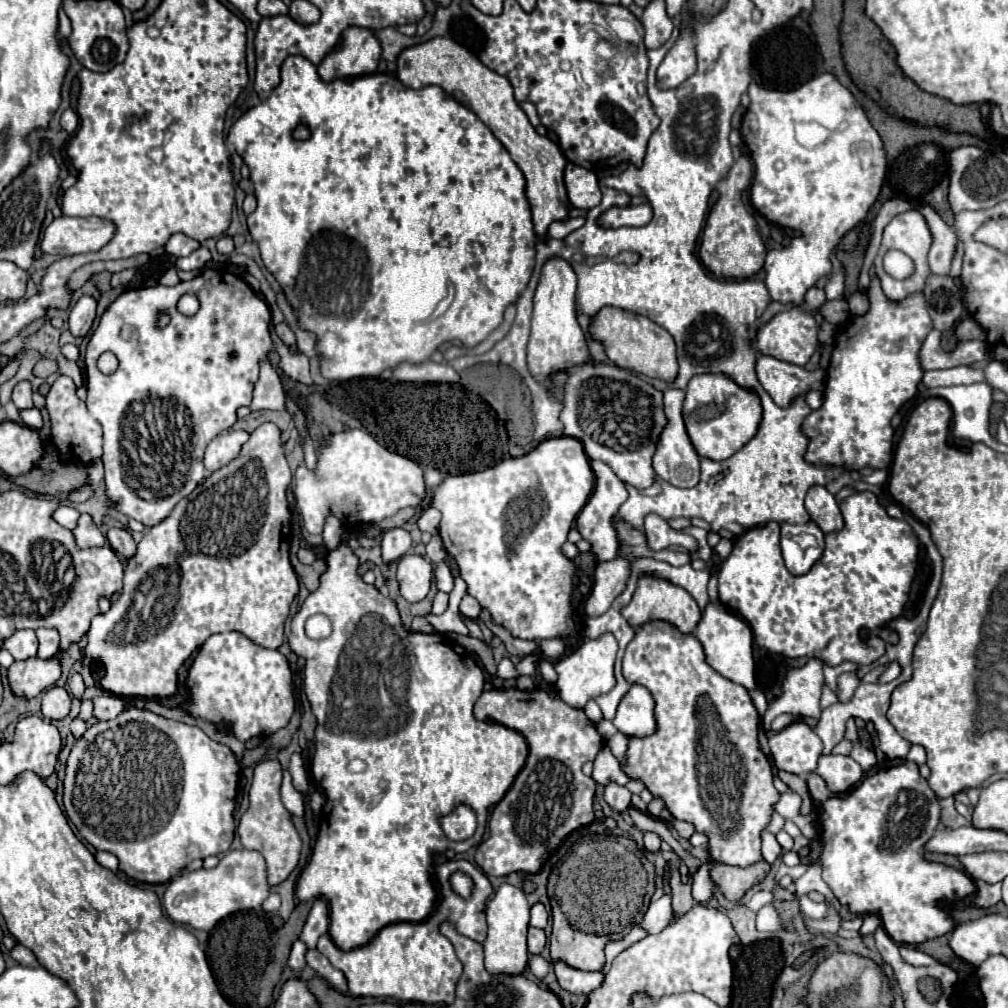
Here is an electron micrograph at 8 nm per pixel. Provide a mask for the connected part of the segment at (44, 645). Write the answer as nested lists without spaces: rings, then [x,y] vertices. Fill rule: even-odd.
[[[36,629],[36,635],[38,635],[38,641],[40,641],[40,647],[38,647],[38,657],[40,659],[50,659],[54,657],[54,653],[58,651],[58,631],[56,629]]]

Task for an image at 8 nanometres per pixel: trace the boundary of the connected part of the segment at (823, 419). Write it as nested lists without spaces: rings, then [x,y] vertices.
[[[872,277],[866,295],[870,301],[868,311],[864,315],[852,317],[846,325],[840,327],[836,335],[836,347],[830,357],[828,383],[824,389],[824,403],[820,409],[812,411],[802,425],[802,433],[806,433],[808,437],[808,449],[804,457],[812,465],[838,465],[848,471],[860,471],[864,467],[886,469],[892,459],[894,439],[890,419],[906,401],[910,401],[916,395],[918,383],[924,373],[918,361],[918,351],[932,329],[932,319],[926,309],[924,293],[914,291],[906,299],[894,301],[882,293],[878,277]]]

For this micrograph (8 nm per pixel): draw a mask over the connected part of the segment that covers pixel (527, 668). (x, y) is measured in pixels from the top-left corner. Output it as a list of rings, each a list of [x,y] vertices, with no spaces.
[[[532,653],[532,655],[524,657],[524,659],[520,659],[520,661],[516,663],[518,673],[520,673],[520,675],[532,675],[532,671],[536,669],[536,665],[538,665],[538,661],[540,661],[540,659],[542,659],[542,655],[540,655],[540,653]]]

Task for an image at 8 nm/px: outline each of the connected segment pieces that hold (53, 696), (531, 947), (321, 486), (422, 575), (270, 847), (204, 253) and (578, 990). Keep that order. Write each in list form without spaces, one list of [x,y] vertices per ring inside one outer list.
[[[52,687],[42,697],[42,715],[46,719],[64,719],[70,711],[70,705],[72,705],[70,693],[62,687]]]
[[[530,927],[528,929],[528,951],[532,955],[538,955],[538,953],[542,953],[544,945],[546,945],[544,931],[542,929],[536,929],[536,927]]]
[[[348,429],[328,437],[316,469],[318,473],[314,475],[306,467],[298,467],[294,487],[296,509],[304,519],[304,527],[314,535],[322,533],[328,513],[336,515],[342,523],[376,523],[400,509],[418,507],[426,495],[420,465],[408,457],[390,453],[370,433],[360,429]]]
[[[402,555],[396,565],[396,579],[406,601],[422,601],[432,583],[432,565],[422,555]]]
[[[266,759],[260,761],[254,767],[254,777],[252,777],[252,787],[250,787],[250,807],[242,815],[236,833],[240,835],[242,847],[246,849],[256,849],[264,855],[266,865],[268,865],[268,883],[278,885],[284,881],[290,871],[296,867],[298,857],[300,857],[300,837],[296,833],[296,827],[292,825],[290,813],[280,801],[280,783],[282,783],[282,767],[278,759]]]
[[[200,245],[200,247],[198,247],[194,253],[190,253],[188,257],[180,257],[180,259],[176,261],[176,267],[178,267],[178,269],[184,269],[184,271],[202,269],[210,259],[212,259],[212,255],[210,255],[208,247],[206,247],[206,245]]]
[[[556,961],[554,965],[558,983],[562,989],[576,993],[576,995],[590,995],[594,989],[598,989],[604,981],[604,971],[596,971],[596,973],[586,973],[586,971],[578,971],[568,967],[562,961]]]

